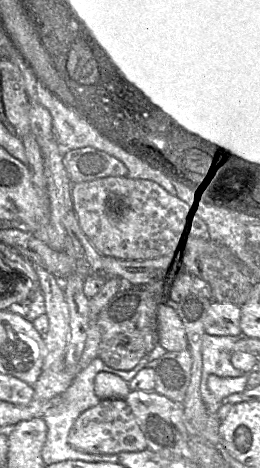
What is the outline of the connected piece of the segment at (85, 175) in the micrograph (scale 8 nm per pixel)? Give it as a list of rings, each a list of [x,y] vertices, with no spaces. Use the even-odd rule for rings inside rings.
[[[93,147],[66,151],[63,163],[72,183],[127,176],[127,169],[123,163]]]

